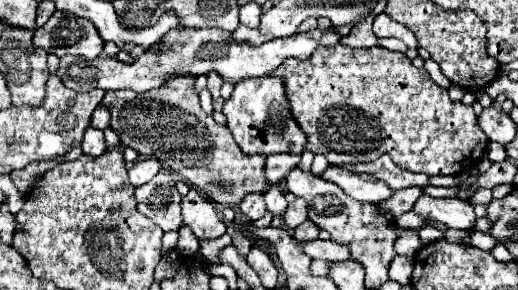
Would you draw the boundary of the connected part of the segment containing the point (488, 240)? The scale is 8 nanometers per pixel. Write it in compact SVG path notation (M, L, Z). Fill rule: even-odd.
M472 232L470 234L470 238L472 238L472 244L476 246L476 248L480 248L480 250L486 250L486 252L490 252L496 244L498 244L498 240L496 238L492 238L490 234L484 234L484 232Z

